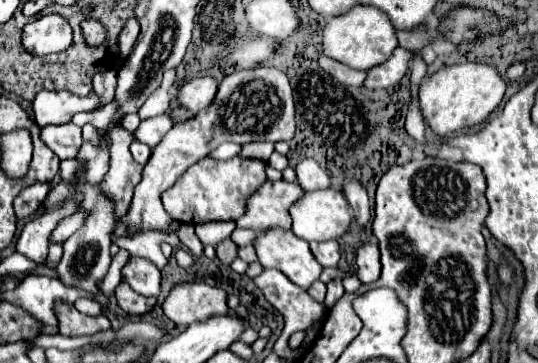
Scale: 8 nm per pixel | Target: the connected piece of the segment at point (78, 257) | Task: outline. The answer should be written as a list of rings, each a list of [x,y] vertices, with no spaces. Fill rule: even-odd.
[[[100,188],[96,190],[84,190],[86,198],[82,202],[82,210],[92,210],[92,214],[88,216],[86,224],[72,234],[66,242],[64,242],[64,256],[60,260],[60,264],[56,266],[58,278],[64,282],[64,286],[70,288],[78,288],[84,290],[92,296],[100,296],[100,282],[104,280],[108,268],[110,268],[110,242],[112,242],[112,230],[114,230],[114,214],[112,214],[112,202],[108,202],[102,194]]]

